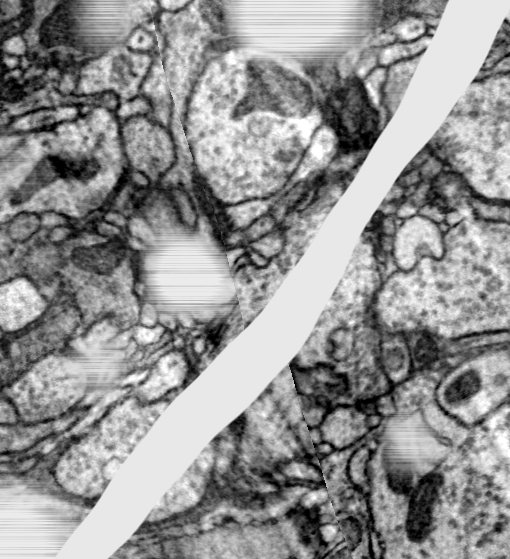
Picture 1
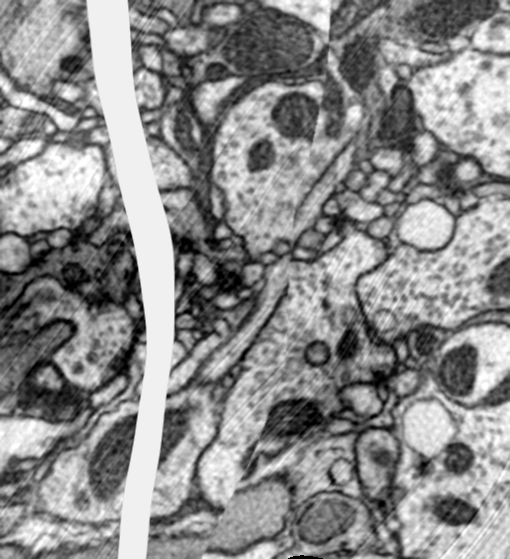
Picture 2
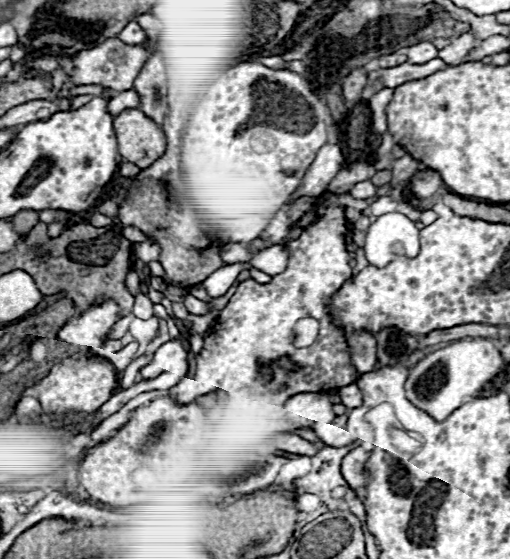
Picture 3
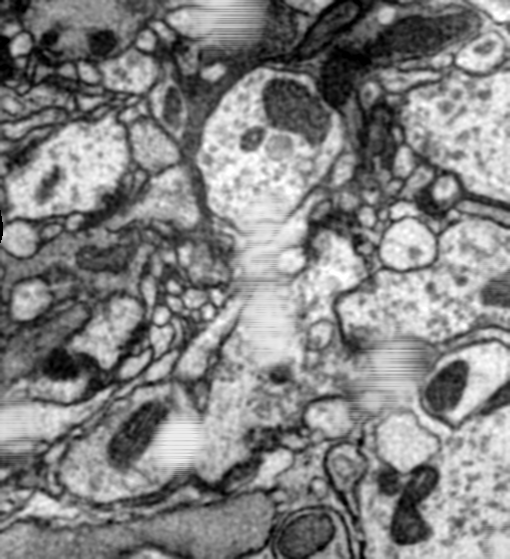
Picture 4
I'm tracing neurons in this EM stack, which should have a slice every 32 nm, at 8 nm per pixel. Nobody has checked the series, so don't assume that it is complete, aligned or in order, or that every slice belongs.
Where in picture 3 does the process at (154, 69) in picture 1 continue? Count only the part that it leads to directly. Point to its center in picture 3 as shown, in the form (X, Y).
(151, 84)

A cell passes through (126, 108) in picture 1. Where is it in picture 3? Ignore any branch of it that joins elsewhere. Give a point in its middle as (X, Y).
(130, 99)

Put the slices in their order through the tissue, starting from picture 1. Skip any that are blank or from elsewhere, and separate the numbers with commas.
1, 3, 4, 2

